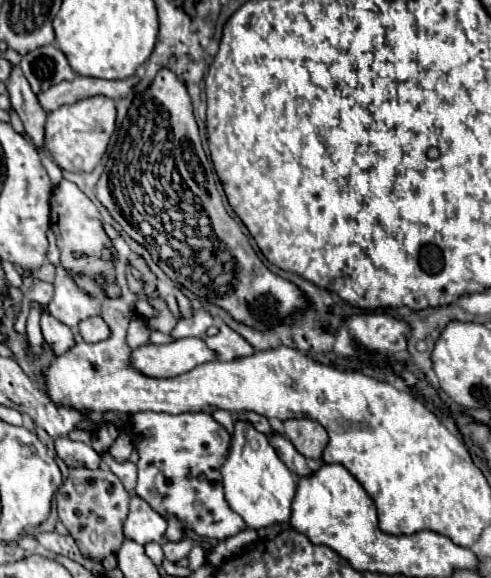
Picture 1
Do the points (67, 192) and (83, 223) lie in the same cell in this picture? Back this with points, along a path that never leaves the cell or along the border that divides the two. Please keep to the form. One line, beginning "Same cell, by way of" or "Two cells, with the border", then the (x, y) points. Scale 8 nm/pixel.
Same cell, by way of (72, 208)

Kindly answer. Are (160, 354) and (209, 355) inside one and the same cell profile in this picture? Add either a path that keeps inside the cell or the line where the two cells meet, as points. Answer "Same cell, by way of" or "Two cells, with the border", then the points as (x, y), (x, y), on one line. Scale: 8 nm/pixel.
Same cell, by way of (185, 350)

